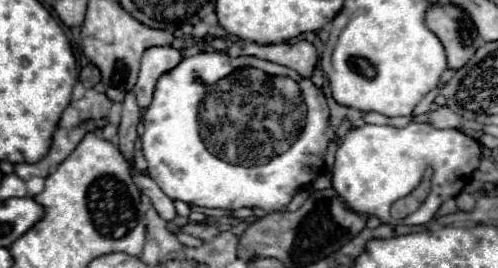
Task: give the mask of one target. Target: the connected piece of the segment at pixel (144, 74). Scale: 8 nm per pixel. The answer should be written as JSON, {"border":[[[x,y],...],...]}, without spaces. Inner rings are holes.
{"border":[[[150,47],[150,49],[146,49],[146,53],[142,57],[142,67],[140,67],[136,87],[134,87],[134,95],[136,95],[138,107],[142,111],[146,111],[148,105],[152,103],[156,81],[164,73],[174,69],[180,63],[180,59],[182,59],[182,55],[174,47]]]}

